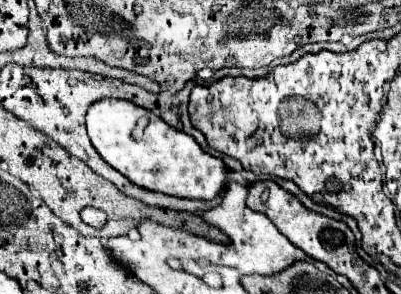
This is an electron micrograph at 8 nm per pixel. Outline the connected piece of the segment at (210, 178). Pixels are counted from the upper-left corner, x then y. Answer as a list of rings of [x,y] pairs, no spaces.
[[[103,98],[87,112],[87,134],[99,156],[133,184],[189,200],[213,200],[227,186],[229,170],[221,158],[201,150],[197,140],[173,130],[151,110],[129,100]]]

